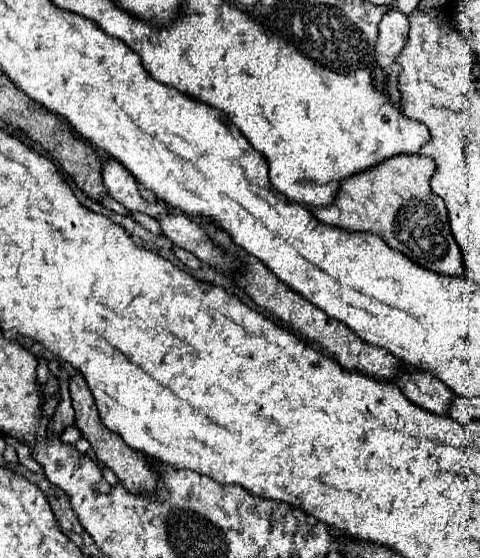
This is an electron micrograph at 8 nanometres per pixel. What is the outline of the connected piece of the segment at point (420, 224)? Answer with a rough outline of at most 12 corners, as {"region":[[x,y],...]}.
{"region":[[398,155],[342,181],[320,223],[462,275],[436,165]]}

